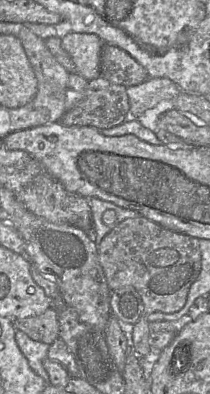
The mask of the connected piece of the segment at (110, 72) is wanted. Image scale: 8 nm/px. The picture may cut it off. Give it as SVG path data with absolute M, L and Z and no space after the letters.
M103 44L100 58L100 75L114 84L130 87L148 79L145 68L125 50Z

